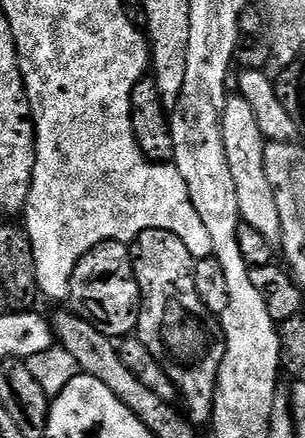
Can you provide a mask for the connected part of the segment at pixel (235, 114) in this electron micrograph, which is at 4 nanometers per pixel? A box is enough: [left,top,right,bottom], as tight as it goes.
[221,94,280,241]

